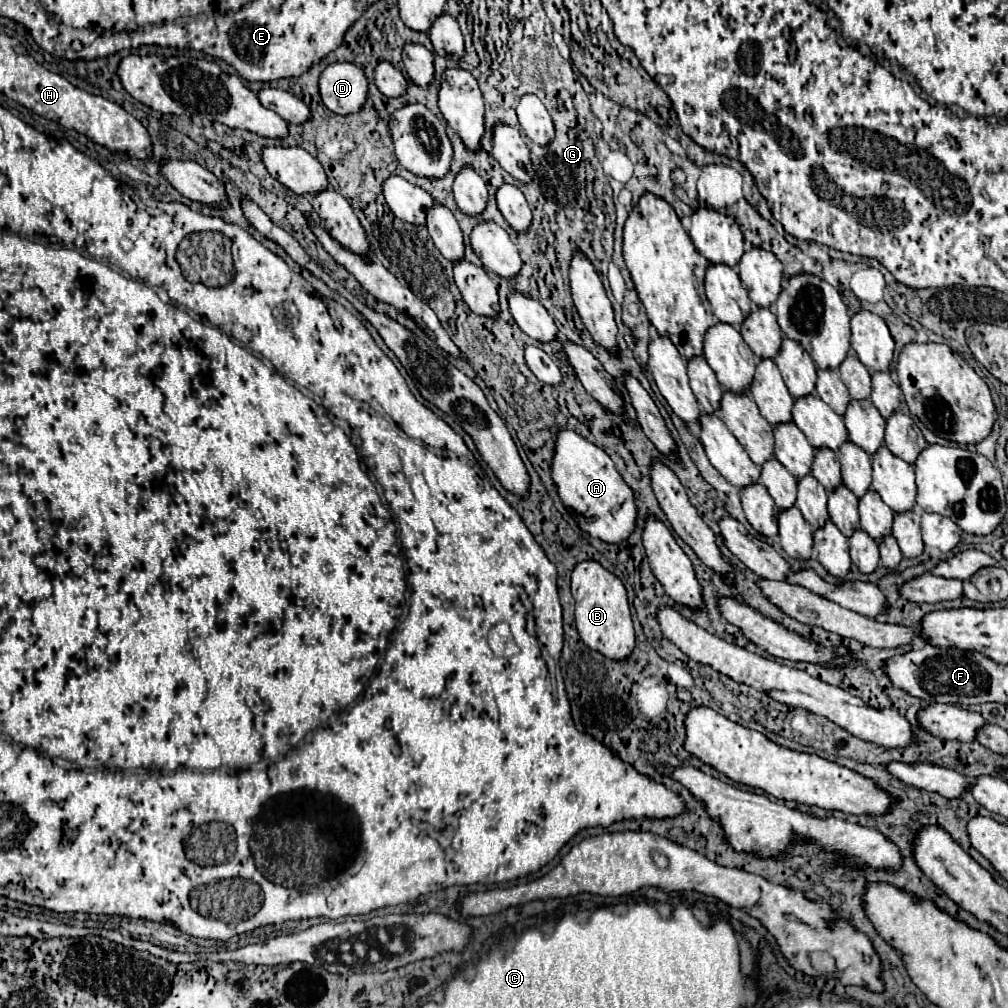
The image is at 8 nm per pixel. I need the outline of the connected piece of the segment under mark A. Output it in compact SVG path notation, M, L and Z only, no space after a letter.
M562 430L556 442L552 478L566 508L574 510L578 526L604 542L624 542L636 526L634 490L618 474L610 456L572 430Z

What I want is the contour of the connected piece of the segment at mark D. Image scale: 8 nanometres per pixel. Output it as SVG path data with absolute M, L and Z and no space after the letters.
M334 62L320 76L320 96L334 114L360 112L368 96L368 80L358 66Z

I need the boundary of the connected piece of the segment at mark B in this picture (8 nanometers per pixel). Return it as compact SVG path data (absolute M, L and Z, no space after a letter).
M584 560L574 566L570 588L576 600L576 628L580 632L582 642L586 646L592 646L592 650L600 650L600 654L604 654L606 658L612 660L628 658L634 650L636 636L632 628L628 592L622 580L616 574L608 572L596 560Z

